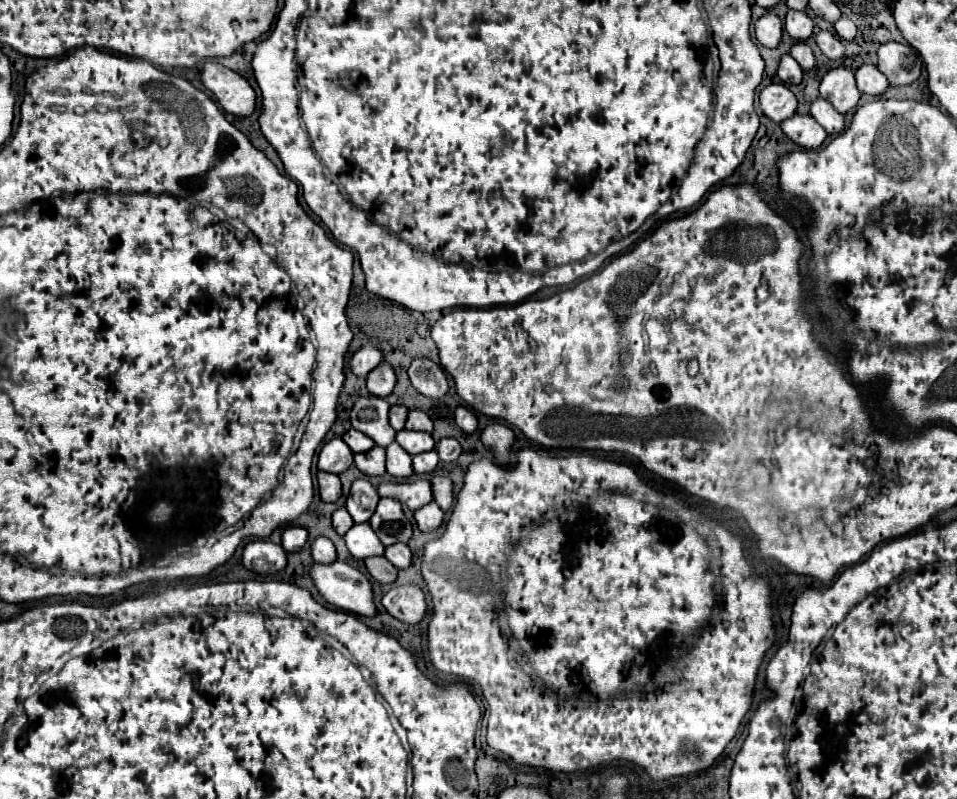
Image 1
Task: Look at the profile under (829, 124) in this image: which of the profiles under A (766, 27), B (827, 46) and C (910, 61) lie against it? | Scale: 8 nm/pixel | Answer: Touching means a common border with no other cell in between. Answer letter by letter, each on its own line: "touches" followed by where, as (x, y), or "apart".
A: apart
B: apart
C: apart

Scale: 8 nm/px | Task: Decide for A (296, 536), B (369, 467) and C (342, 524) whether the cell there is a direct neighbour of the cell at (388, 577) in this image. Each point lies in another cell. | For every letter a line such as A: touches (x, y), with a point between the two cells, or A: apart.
A: apart
B: apart
C: apart

